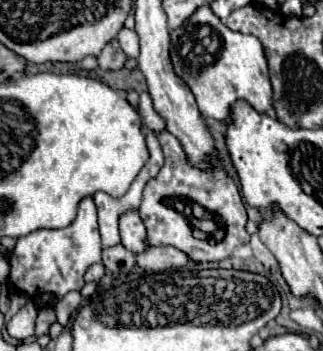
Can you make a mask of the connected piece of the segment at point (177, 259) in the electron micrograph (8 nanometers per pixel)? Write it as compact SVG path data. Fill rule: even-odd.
M164 246L164 248L148 248L142 254L136 256L136 264L144 270L144 272L164 272L170 268L182 268L192 264L184 252L172 248L172 246Z

